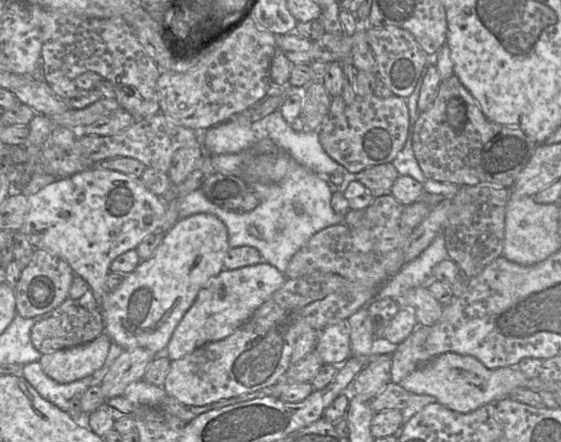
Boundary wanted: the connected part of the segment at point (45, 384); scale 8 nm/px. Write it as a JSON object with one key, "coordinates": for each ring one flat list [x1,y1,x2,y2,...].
{"coordinates":[[112,342,105,363,99,370,91,376,70,383,58,383,47,376,38,361,24,365,22,377,24,377,44,399,61,410,69,412,71,408,74,408,76,402,80,405,80,399,87,389,101,384,104,376,123,351,124,349,120,345]]}

